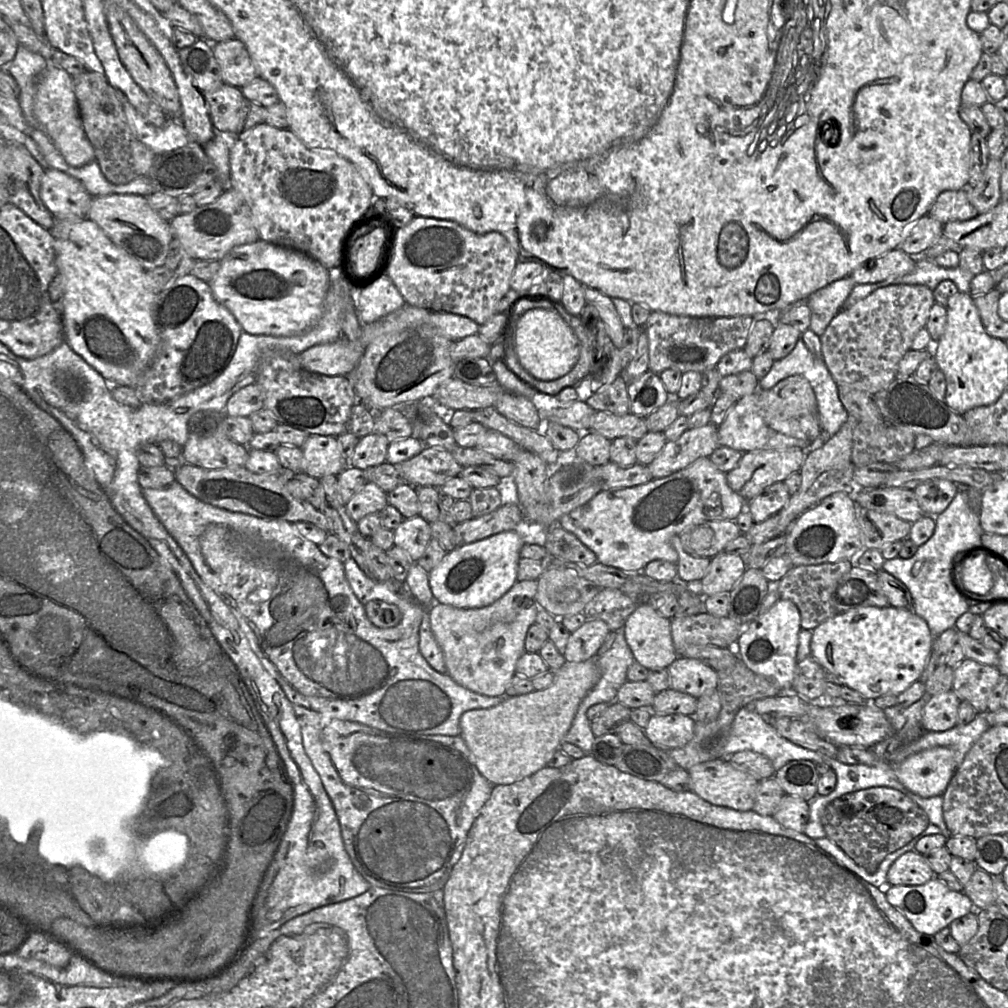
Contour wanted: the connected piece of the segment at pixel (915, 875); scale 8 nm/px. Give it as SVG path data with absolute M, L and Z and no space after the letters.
M915 851L901 855L887 872L889 885L921 885L935 877L926 858Z

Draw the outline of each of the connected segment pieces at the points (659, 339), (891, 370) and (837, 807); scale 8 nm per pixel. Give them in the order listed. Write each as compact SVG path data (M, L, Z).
M652 311L643 327L648 337L649 370L656 374L666 369L702 373L716 368L723 355L744 349L753 322L752 316L693 317Z
M895 284L873 291L848 309L839 311L820 336L823 361L837 385L874 396L896 378L899 361L911 349L916 334L925 328L935 304L932 290L924 285Z
M871 787L843 794L824 809L821 824L833 841L857 865L874 873L883 859L921 834L930 824L925 811L900 791Z

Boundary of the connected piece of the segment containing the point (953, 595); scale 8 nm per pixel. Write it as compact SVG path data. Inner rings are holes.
M958 491L949 506L941 514L935 516L935 522L933 535L926 543L918 547L911 558L885 560L882 569L900 580L909 589L913 600L912 610L926 621L933 636L937 637L945 630L954 628L957 619L969 611L968 601L960 596L952 583L951 567L960 552L973 545L981 545L981 538L985 532L980 525L979 514L975 513L969 505L968 492Z

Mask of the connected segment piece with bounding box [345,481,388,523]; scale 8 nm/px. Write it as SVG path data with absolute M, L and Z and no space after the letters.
M366 481L345 506L350 517L358 523L369 514L379 513L387 505L387 493L376 484Z

